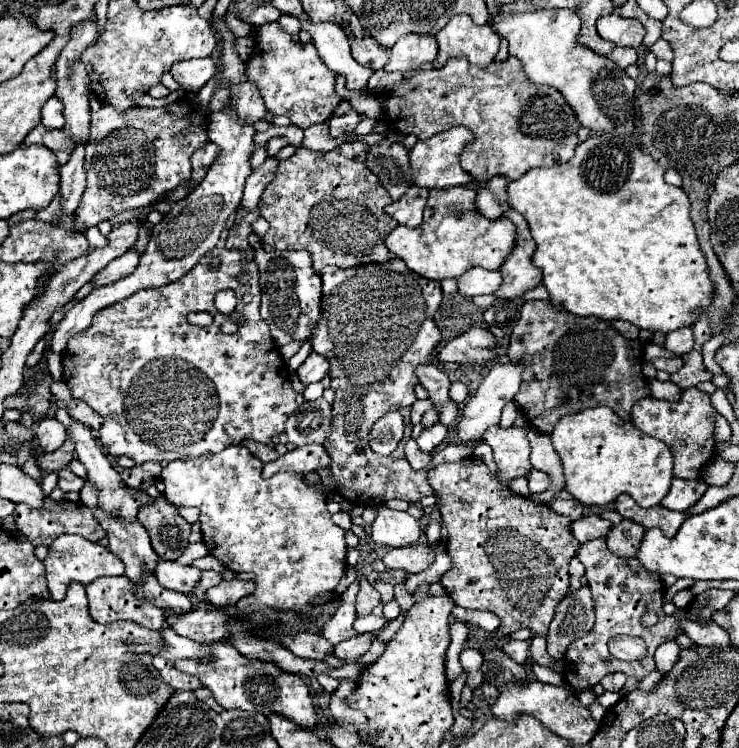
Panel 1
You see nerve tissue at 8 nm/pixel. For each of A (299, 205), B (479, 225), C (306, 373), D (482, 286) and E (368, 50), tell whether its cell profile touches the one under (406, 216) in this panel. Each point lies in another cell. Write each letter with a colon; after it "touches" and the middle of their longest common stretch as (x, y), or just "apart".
A: touches (389, 214)
B: touches (422, 214)
C: apart
D: apart
E: apart

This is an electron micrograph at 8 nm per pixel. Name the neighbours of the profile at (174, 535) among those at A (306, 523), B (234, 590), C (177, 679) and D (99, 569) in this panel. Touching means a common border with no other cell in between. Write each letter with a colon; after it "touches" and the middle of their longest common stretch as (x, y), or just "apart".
A: touches (169, 500)
B: apart
C: apart
D: apart

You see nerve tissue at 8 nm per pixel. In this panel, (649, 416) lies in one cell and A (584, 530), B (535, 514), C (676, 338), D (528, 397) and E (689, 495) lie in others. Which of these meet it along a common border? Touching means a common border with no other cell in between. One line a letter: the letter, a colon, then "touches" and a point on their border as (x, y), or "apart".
A: apart
B: apart
C: apart
D: touches (635, 403)
E: touches (685, 478)

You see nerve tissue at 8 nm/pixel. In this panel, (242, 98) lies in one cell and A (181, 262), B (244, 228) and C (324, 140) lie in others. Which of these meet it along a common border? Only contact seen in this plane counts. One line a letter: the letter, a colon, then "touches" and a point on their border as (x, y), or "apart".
A: touches (232, 104)
B: apart
C: apart

